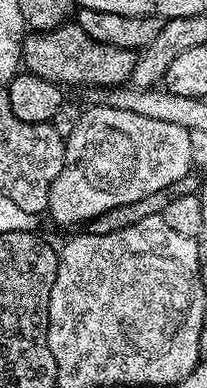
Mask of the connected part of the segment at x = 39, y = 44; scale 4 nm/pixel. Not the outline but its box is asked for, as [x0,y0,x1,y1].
[20,23,138,87]

